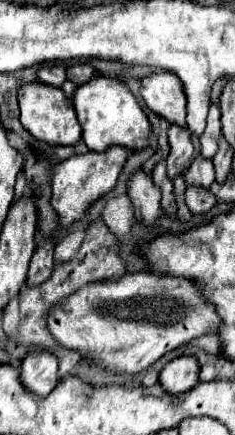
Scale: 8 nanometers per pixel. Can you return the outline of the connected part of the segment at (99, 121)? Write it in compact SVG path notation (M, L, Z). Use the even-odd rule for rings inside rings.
M95 76L89 82L75 88L73 104L83 130L83 142L89 150L101 152L109 146L125 146L127 150L141 150L149 144L151 124L147 114L141 110L129 88L117 78Z

